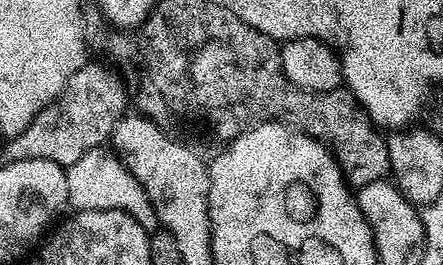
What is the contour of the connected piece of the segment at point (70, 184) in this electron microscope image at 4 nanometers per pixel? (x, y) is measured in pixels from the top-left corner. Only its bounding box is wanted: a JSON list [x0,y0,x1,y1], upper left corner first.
[65,146,160,233]

